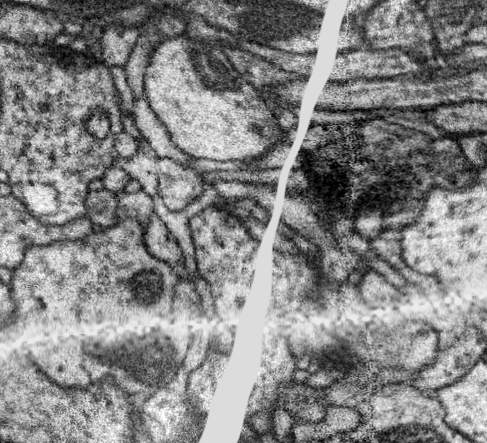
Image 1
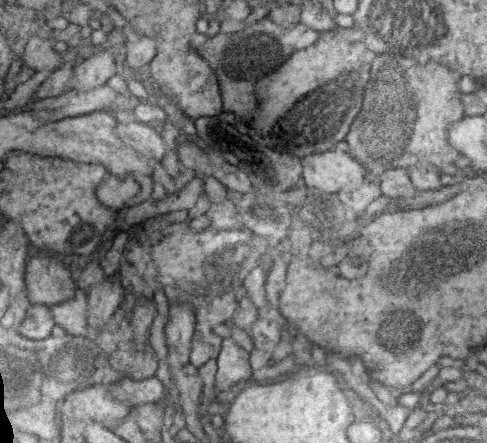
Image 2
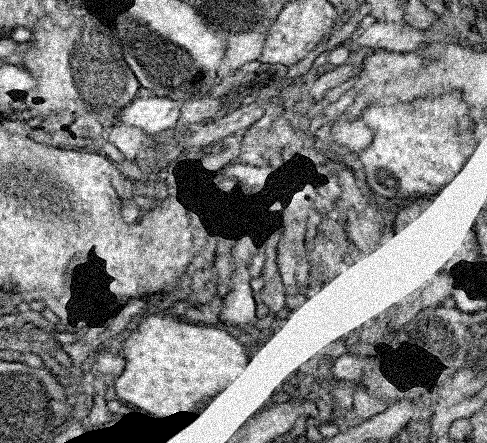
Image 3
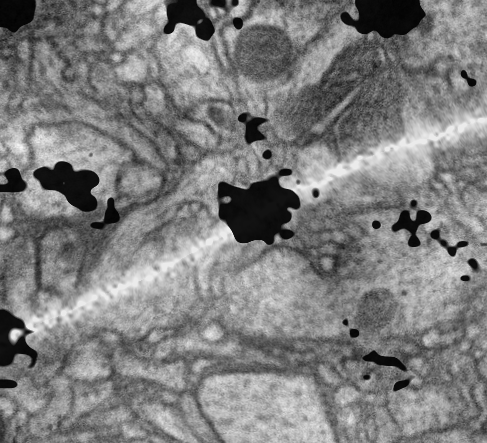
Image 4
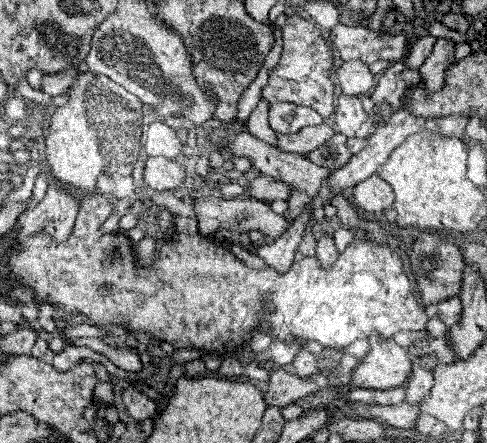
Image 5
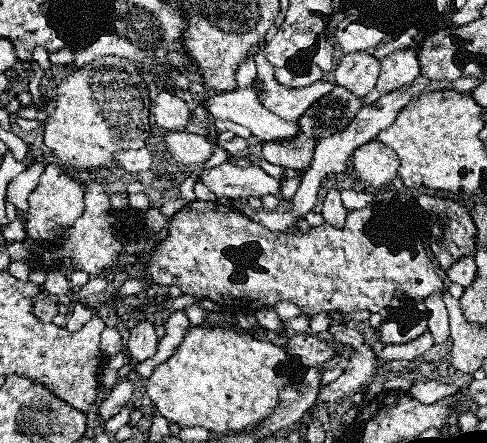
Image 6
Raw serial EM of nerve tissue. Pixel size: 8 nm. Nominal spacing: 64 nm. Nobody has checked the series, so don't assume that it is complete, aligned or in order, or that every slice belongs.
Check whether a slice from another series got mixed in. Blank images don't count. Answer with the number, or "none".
1

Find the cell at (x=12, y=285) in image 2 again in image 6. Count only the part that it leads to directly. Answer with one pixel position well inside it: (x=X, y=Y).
(x=485, y=300)

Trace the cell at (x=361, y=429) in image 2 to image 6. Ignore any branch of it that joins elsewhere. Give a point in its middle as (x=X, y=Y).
(x=143, y=344)

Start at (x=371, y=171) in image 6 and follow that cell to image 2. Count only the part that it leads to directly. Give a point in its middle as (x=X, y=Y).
(x=113, y=191)

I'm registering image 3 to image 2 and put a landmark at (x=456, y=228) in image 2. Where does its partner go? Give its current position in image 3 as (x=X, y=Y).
(x=26, y=168)

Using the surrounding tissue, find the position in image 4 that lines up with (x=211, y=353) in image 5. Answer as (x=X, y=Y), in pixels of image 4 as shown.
(x=267, y=349)

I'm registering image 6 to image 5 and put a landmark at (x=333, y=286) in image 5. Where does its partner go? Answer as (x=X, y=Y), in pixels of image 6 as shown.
(x=350, y=259)

